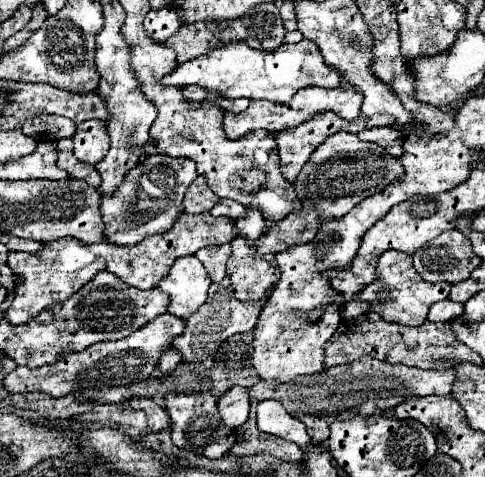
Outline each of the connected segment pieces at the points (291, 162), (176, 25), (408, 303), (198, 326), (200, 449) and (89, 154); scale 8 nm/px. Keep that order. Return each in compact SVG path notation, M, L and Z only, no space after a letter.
M326 110L324 114L314 114L314 118L308 118L306 122L298 124L296 128L286 128L286 130L280 130L276 132L276 140L280 140L280 160L282 164L286 164L288 168L288 182L294 182L294 178L298 176L300 168L304 166L304 162L310 158L310 154L314 152L314 148L324 142L326 136L330 134L336 134L340 130L346 130L346 132L354 132L358 134L360 130L364 128L372 128L372 126L390 126L392 124L392 118L390 116L376 116L376 118L364 118L364 116L358 116L356 120L344 120L344 118L338 118L338 114Z
M172 8L166 10L150 10L144 18L144 30L152 40L166 42L180 30L180 20L178 14Z
M386 250L378 258L376 266L376 280L366 286L360 294L356 294L356 302L370 302L372 312L380 314L386 322L398 322L398 324L408 324L408 326L420 326L426 316L430 304L448 298L450 294L450 284L448 282L438 282L438 284L428 284L424 282L418 272L412 266L412 258L404 252L398 250Z
M226 276L220 284L212 284L210 286L210 294L206 304L188 318L188 328L182 336L174 338L172 348L182 356L182 362L190 364L196 370L210 370L214 366L214 350L218 350L218 344L222 344L228 336L238 334L238 332L248 332L256 326L258 314L262 310L262 302L264 298L256 300L256 302L242 302L234 296L234 288L230 284L230 278Z
M192 392L192 394L166 394L166 410L172 420L172 442L178 448L192 450L196 454L202 454L206 458L222 458L232 444L236 442L234 432L222 424L220 414L216 410L216 398L212 398L208 392Z
M98 120L82 122L76 128L72 142L74 142L74 156L80 162L86 162L86 164L100 162L100 158L106 156L108 146L110 146L106 124Z

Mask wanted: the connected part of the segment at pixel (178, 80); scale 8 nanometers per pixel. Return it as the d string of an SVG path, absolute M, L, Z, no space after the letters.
M302 40L298 44L282 44L274 52L254 50L246 42L230 42L208 50L206 54L192 58L190 62L178 64L176 70L160 78L162 86L184 88L196 84L208 92L214 92L222 98L250 98L250 100L270 100L270 102L288 102L294 94L308 86L320 88L340 88L342 76L324 64L318 46L312 40Z

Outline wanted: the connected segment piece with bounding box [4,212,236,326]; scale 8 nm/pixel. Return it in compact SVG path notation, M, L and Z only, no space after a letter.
M182 212L176 218L174 226L166 230L166 234L154 234L150 238L144 238L142 242L138 242L138 246L114 246L112 242L82 244L66 236L66 238L48 242L44 250L36 254L10 252L10 258L6 264L14 270L14 278L22 278L22 282L16 282L14 302L4 312L4 318L12 326L28 322L48 306L54 306L56 302L66 302L66 298L78 292L100 270L108 270L120 276L126 284L134 288L142 288L142 290L154 288L166 276L166 272L170 270L176 258L196 254L200 248L206 248L206 246L226 244L234 236L236 236L236 228L234 228L234 220L230 218L224 218L224 216L214 218L210 212L202 212L202 214Z

